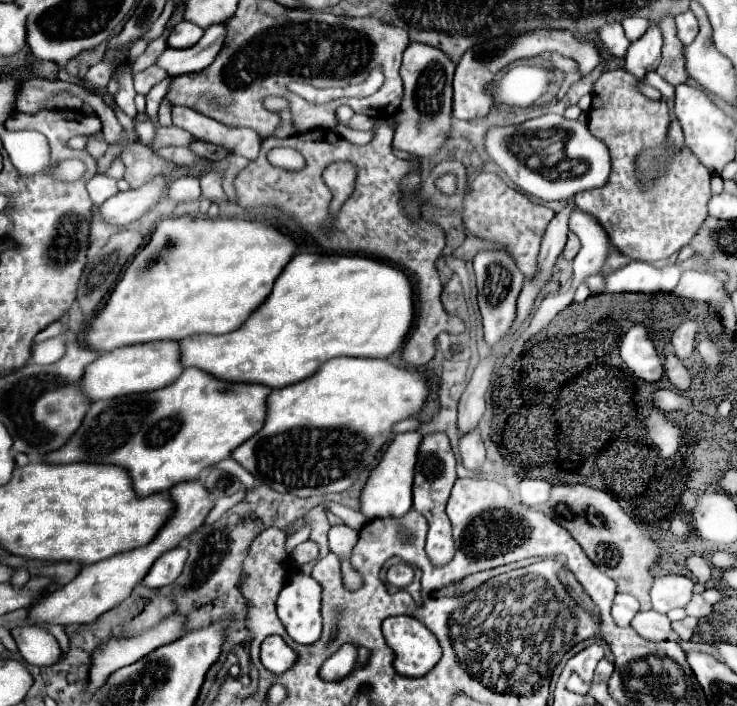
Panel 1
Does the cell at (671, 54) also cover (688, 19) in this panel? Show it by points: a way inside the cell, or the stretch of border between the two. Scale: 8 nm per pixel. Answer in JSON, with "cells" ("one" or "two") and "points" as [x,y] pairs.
{"cells":"two","points":[[675,17],[675,26],[677,29],[678,39],[680,39],[680,41],[685,46]]}

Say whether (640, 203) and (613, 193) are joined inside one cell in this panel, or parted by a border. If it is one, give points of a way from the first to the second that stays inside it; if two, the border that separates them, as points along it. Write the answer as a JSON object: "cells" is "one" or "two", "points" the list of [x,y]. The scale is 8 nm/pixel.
{"cells":"one","points":[[626,198]]}

